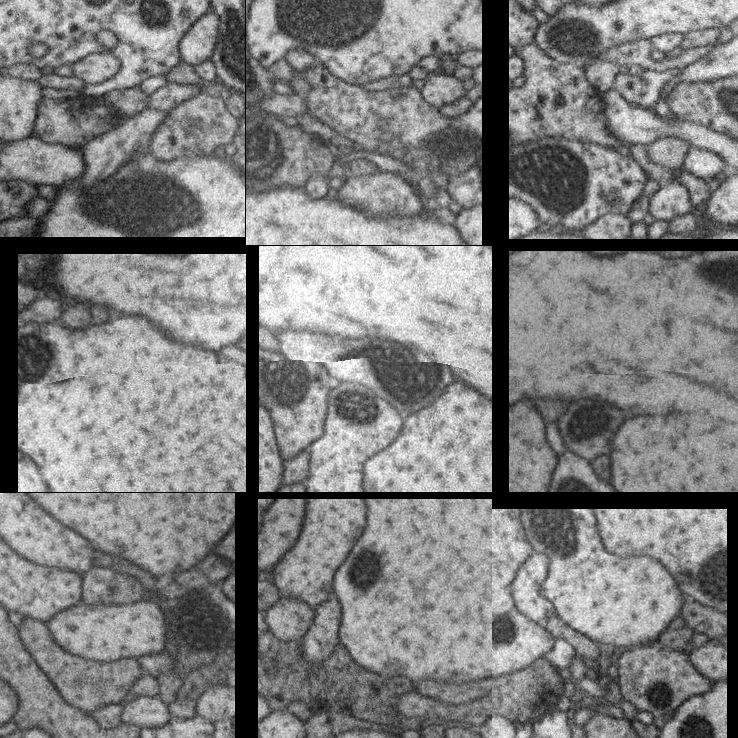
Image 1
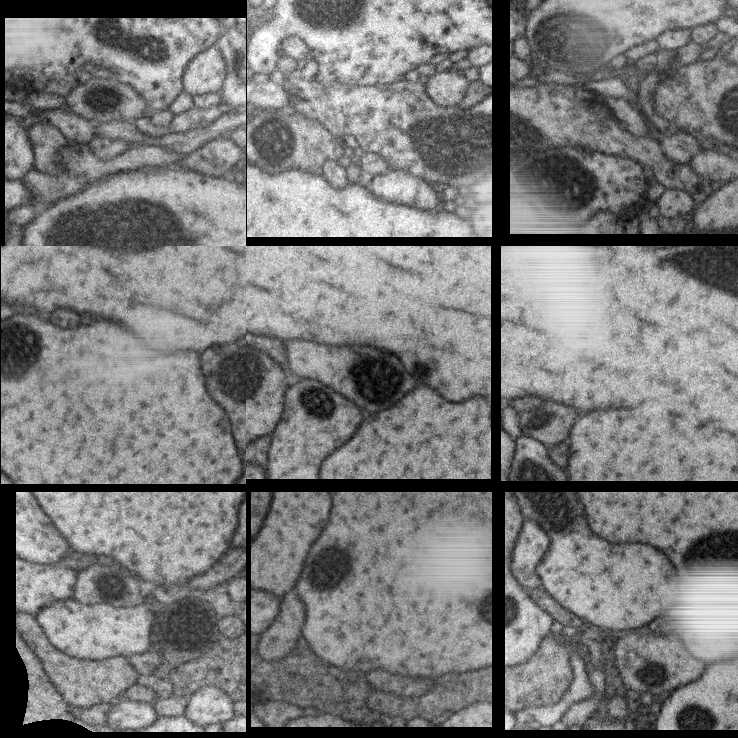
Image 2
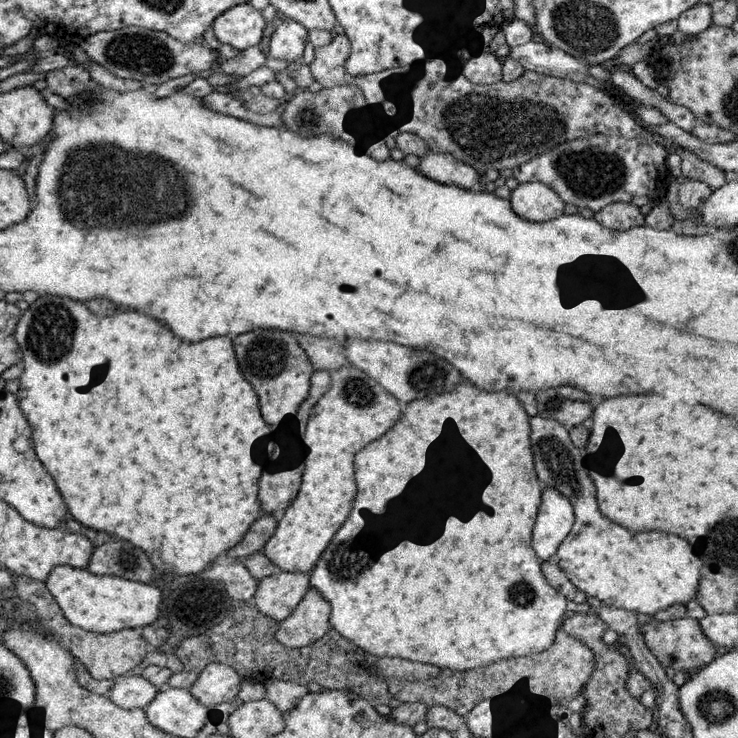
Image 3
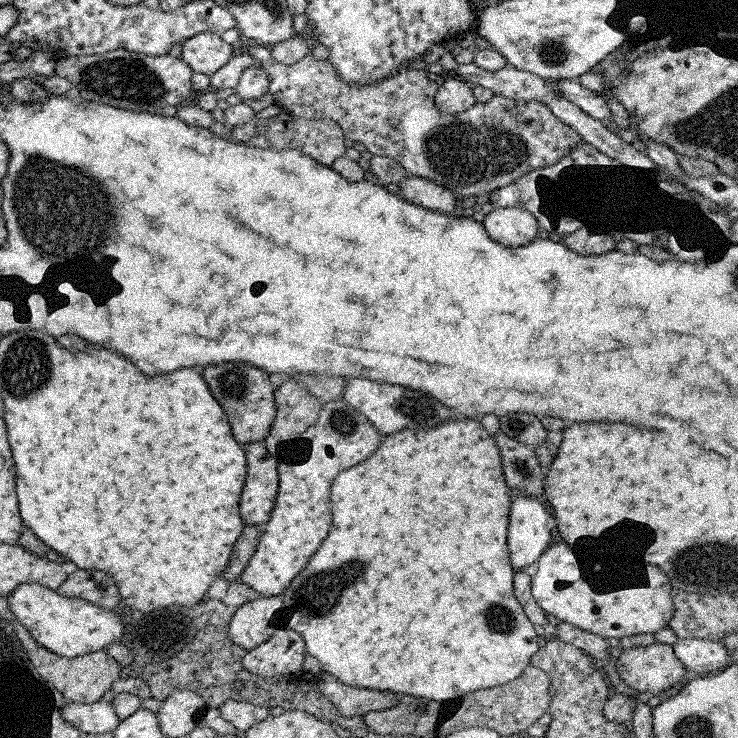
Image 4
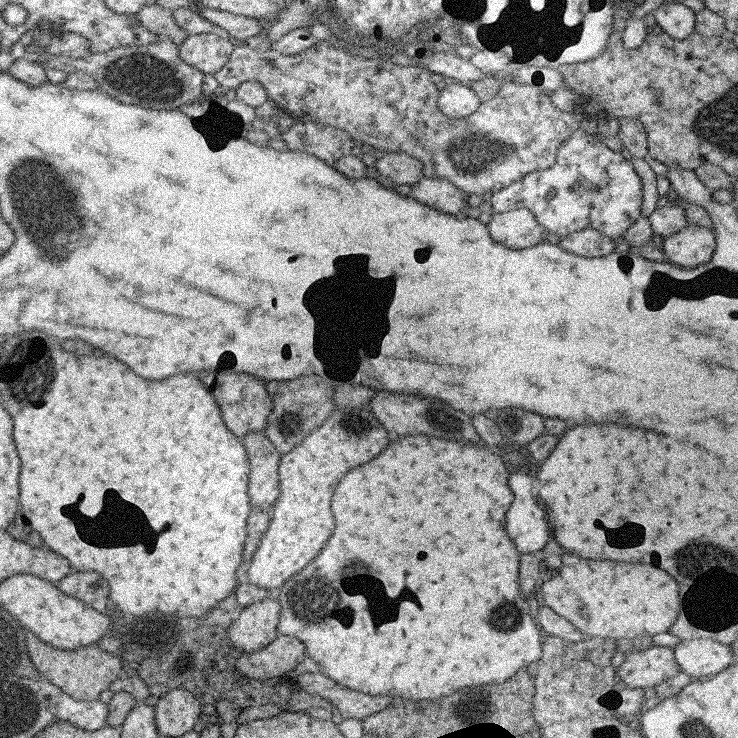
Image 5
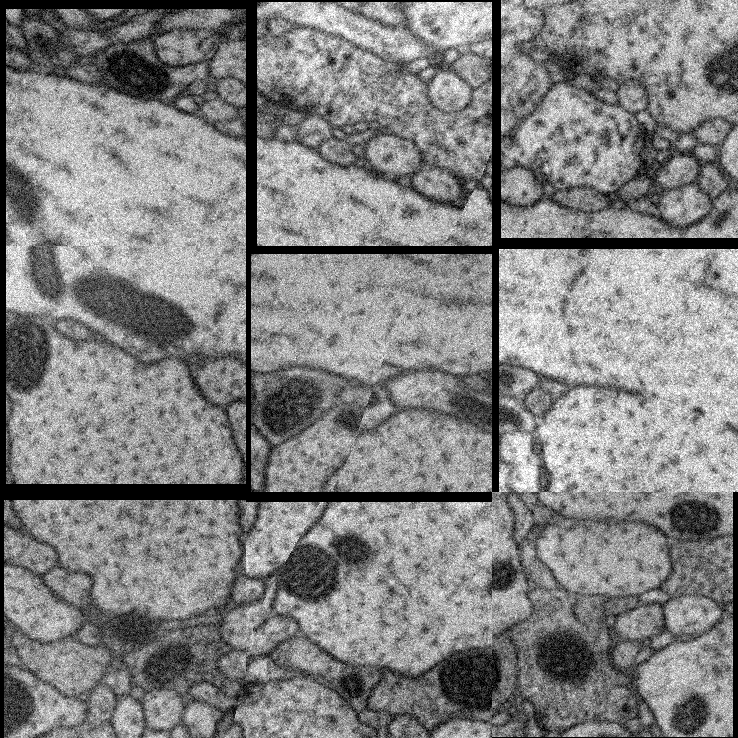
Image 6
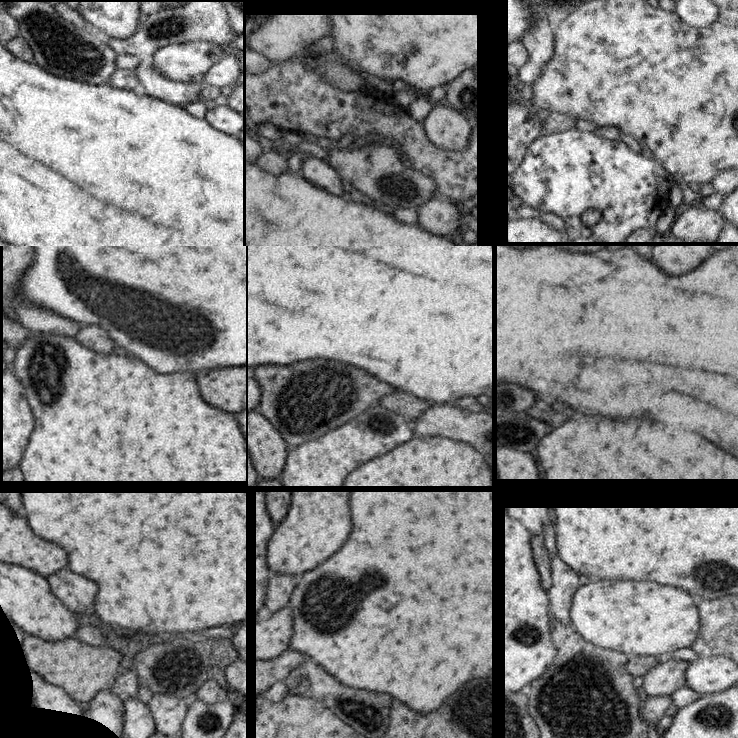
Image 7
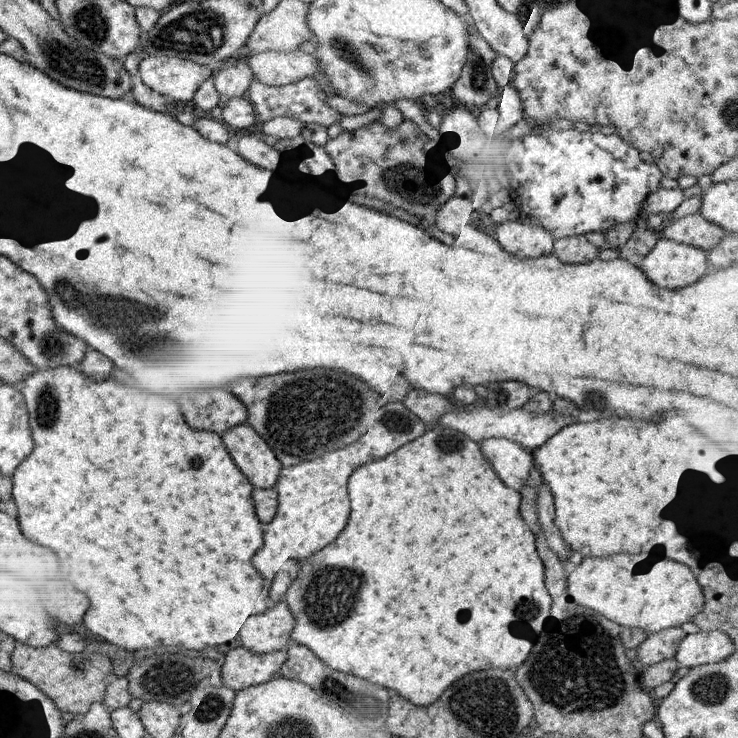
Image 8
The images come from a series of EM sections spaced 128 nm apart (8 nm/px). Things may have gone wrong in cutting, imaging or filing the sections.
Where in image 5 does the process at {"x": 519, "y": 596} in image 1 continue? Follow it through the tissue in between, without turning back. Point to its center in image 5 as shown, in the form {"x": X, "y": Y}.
{"x": 527, "y": 526}

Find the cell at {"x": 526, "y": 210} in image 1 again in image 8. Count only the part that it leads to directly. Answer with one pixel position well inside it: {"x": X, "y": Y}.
{"x": 519, "y": 240}

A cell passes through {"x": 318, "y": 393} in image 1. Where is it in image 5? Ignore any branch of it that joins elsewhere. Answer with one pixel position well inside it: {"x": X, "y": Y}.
{"x": 243, "y": 401}

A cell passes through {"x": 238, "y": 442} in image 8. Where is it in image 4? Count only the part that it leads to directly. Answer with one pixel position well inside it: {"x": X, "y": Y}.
{"x": 258, "y": 496}

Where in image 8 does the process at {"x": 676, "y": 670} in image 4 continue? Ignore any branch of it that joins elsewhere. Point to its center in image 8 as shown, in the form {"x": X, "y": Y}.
{"x": 660, "y": 647}

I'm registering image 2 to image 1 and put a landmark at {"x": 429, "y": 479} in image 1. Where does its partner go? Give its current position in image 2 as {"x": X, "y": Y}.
{"x": 383, "y": 474}

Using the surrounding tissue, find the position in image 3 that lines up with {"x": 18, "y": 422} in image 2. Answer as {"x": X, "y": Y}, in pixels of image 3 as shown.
{"x": 48, "y": 401}

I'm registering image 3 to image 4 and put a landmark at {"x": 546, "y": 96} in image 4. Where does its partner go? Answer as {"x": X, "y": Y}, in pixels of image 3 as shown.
{"x": 578, "y": 71}

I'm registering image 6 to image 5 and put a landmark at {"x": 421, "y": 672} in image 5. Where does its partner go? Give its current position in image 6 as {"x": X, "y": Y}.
{"x": 416, "y": 643}

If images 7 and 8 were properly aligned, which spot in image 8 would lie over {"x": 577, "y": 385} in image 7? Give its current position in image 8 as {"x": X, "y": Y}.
{"x": 578, "y": 387}

